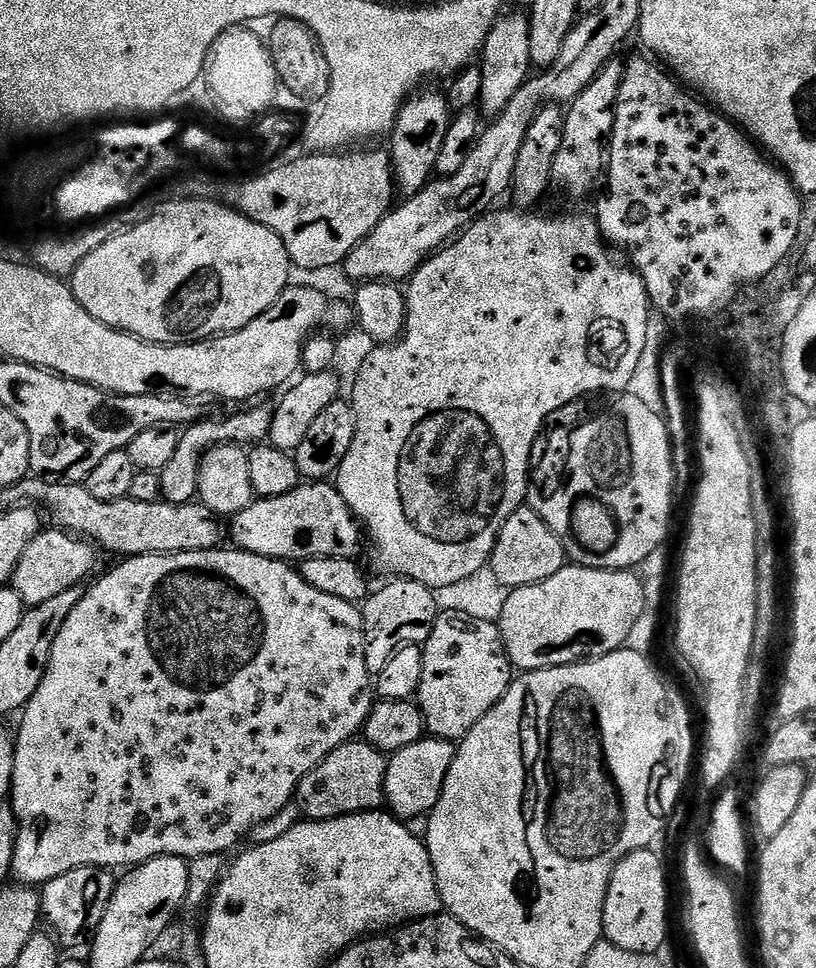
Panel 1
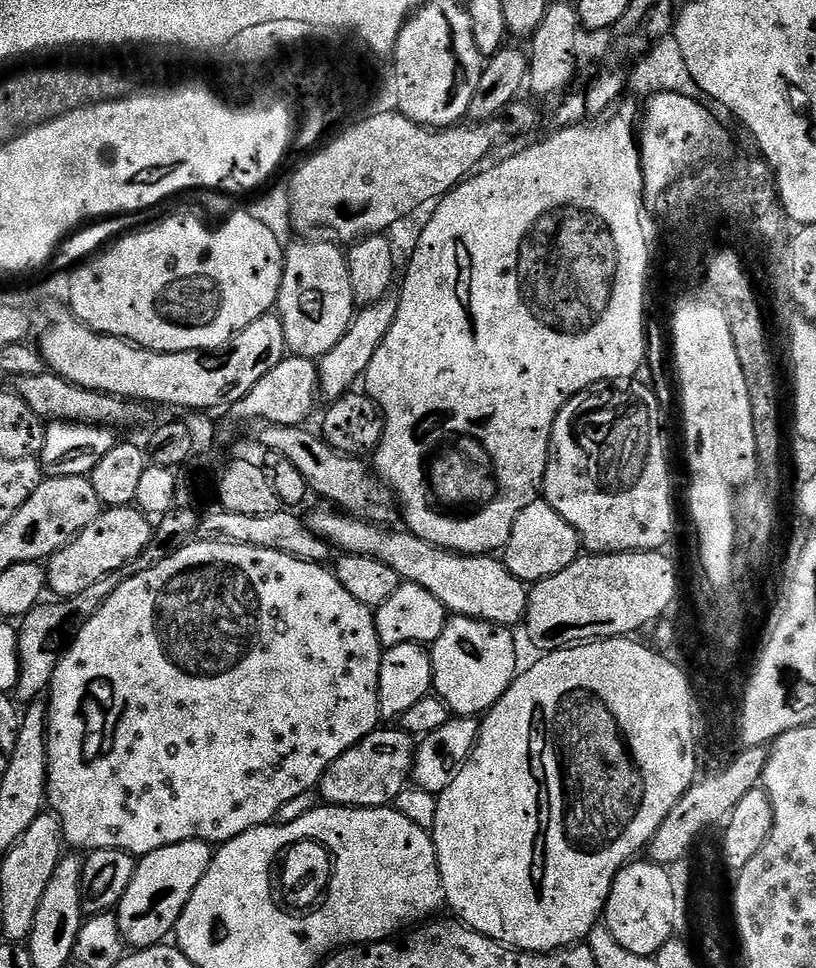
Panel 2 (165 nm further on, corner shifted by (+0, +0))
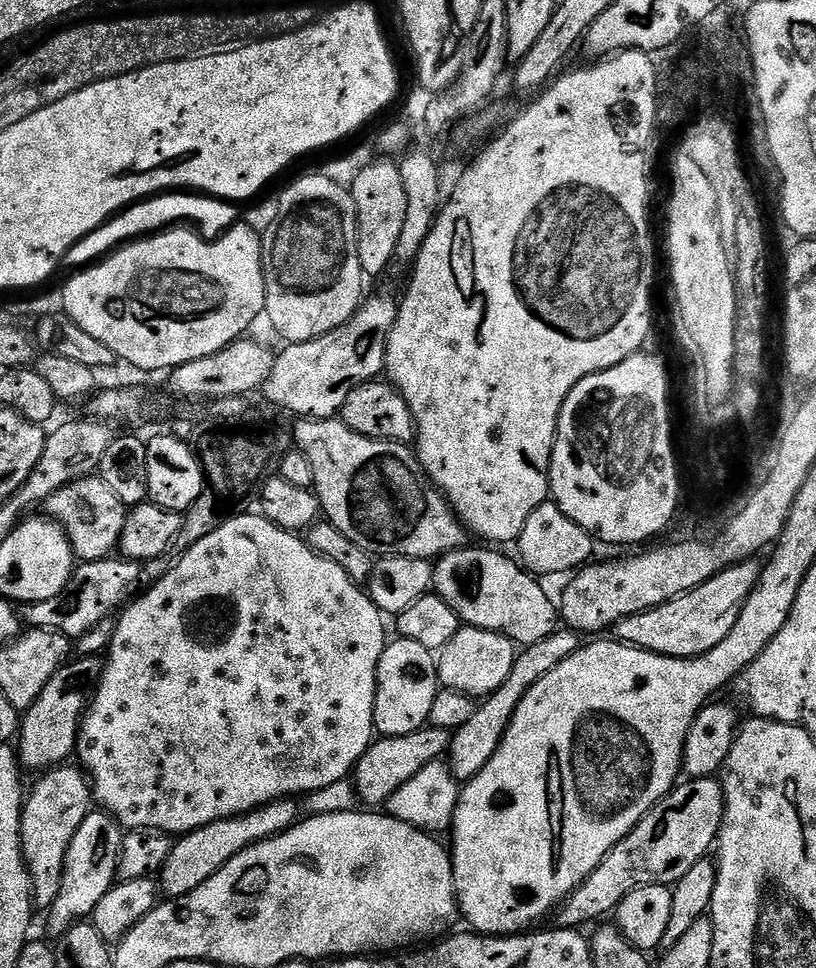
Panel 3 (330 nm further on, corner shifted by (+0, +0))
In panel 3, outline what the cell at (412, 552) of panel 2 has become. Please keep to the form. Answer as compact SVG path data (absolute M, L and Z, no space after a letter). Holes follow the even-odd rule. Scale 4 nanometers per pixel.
M465 546L456 552L447 552L435 561L432 583L435 595L441 596L456 611L456 615L469 628L481 628L487 632L499 632L517 646L527 646L542 642L542 638L552 635L558 628L558 608L555 603L548 604L548 596L539 579L525 570L515 559L503 556L503 551L488 546L472 548Z

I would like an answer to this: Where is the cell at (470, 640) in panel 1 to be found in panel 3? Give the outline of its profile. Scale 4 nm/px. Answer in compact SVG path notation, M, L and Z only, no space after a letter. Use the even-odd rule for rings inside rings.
M467 626L461 627L460 632L454 634L454 638L450 638L448 645L439 649L438 675L441 685L445 689L454 692L464 692L467 696L473 698L487 698L504 685L510 670L514 666L517 655L517 645L513 644L508 637L500 635L499 632L487 632L481 628L469 628Z

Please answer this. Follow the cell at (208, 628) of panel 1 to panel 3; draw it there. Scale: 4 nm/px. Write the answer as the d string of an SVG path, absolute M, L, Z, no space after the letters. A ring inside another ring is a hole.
M263 514L256 516L232 516L220 523L212 534L202 538L196 545L192 545L179 557L178 566L174 570L164 572L161 580L149 590L145 596L137 595L119 613L120 621L112 632L112 645L108 648L108 660L104 664L104 672L100 675L100 683L97 684L95 693L89 703L84 719L80 721L80 739L76 741L76 752L83 771L90 777L90 783L94 789L94 800L109 816L114 816L120 827L125 830L147 828L158 832L169 834L187 834L198 830L202 826L210 826L219 820L229 820L235 816L244 816L247 812L254 812L264 804L273 804L275 800L286 800L289 798L304 798L311 792L322 790L338 782L349 779L350 773L355 769L356 763L366 754L366 750L374 739L376 723L374 722L374 702L376 701L376 671L378 662L384 653L386 637L384 637L384 620L381 610L377 604L368 597L367 591L359 583L348 576L347 572L326 557L320 555L315 549L309 547L301 537L294 532L287 532L285 528L279 528L272 520L267 520Z

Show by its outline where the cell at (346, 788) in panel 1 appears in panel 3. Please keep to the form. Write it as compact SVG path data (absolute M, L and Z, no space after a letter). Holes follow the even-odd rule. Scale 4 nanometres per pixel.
M425 726L419 728L414 734L405 736L380 736L373 739L372 745L362 754L360 761L356 763L354 769L354 785L356 795L361 801L364 800L368 806L384 806L390 797L418 770L426 766L437 763L447 753L449 746L452 744L452 733L447 732L445 728L434 728Z

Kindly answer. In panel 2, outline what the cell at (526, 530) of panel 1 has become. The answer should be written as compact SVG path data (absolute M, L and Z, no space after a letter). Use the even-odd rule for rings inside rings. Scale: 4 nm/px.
M537 498L514 518L514 526L510 530L510 538L502 549L502 563L510 570L514 578L523 580L531 586L537 580L545 580L573 564L581 555L580 536L571 528L566 520L548 505L547 500Z

